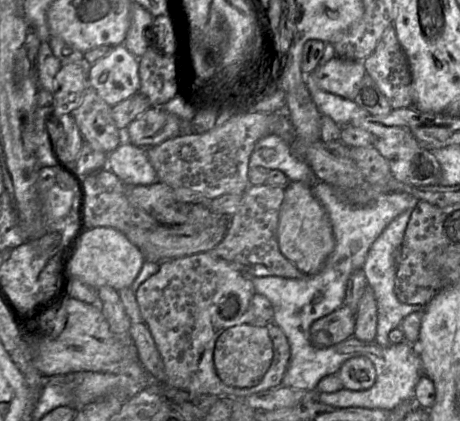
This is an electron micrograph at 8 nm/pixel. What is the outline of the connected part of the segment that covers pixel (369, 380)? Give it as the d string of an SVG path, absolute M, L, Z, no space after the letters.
M364 356L346 360L336 374L347 390L367 390L376 382L375 367Z

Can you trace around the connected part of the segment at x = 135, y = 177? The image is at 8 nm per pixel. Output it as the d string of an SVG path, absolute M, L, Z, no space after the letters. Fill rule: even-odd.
M122 142L107 155L106 169L112 171L125 185L150 185L158 182L147 149Z

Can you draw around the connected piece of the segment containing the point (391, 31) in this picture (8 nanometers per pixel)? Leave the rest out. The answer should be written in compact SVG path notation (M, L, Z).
M394 26L386 29L375 50L362 62L392 109L412 106L410 67Z

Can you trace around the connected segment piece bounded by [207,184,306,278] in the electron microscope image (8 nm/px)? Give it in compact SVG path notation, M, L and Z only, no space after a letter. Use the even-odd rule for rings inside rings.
M249 185L241 194L241 204L236 212L230 216L230 226L222 240L212 249L207 251L213 257L224 260L225 263L241 272L248 272L255 276L279 276L284 278L302 278L306 276L280 251L278 244L278 217L284 199L283 187L272 185Z

